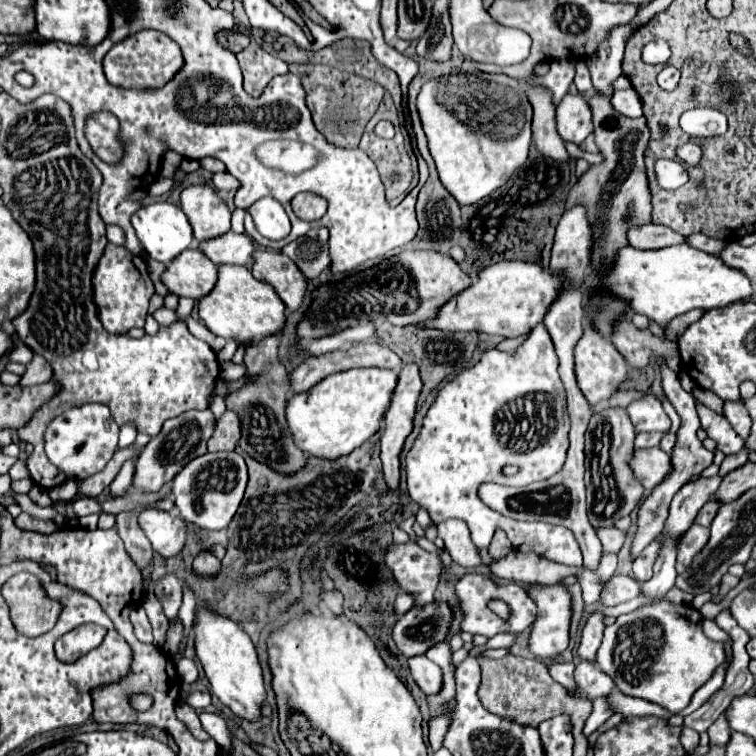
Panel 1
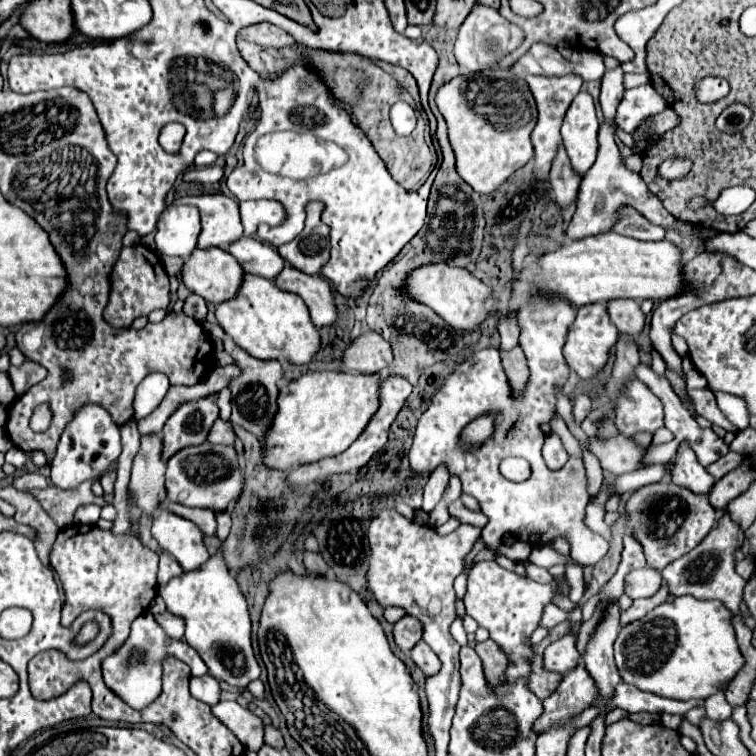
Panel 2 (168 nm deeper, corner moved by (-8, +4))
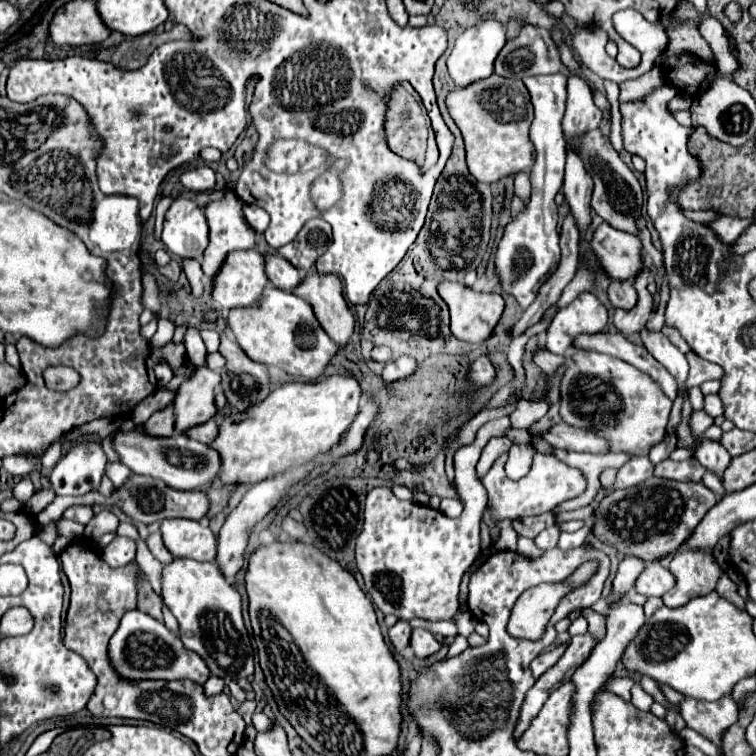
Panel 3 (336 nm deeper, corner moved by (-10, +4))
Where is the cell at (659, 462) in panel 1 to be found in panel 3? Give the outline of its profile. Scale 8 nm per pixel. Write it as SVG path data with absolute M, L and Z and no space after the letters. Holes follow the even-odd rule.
M565 423L551 427L543 439L555 449L565 449L565 451L583 451L595 455L607 455L611 451L607 439L595 435L593 431L583 431L579 427L571 427Z

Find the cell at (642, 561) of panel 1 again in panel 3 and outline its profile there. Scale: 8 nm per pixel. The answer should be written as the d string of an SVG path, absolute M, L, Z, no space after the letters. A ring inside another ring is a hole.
M651 477L631 489L613 491L599 505L595 505L593 535L619 549L623 555L635 555L643 561L659 561L679 551L715 503L716 495L703 483L681 483Z

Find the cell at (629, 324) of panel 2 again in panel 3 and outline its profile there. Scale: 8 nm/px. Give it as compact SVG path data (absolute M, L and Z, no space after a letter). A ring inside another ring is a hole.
M613 283L609 285L607 295L609 295L609 303L613 305L613 309L631 311L637 305L637 291L633 283Z

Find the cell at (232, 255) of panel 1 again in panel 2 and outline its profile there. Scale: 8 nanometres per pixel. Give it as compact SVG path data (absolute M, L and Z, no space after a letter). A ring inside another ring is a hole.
M241 237L233 245L229 245L229 253L237 257L245 273L259 275L275 281L275 277L283 271L285 261L281 255L267 243L261 243L255 237Z

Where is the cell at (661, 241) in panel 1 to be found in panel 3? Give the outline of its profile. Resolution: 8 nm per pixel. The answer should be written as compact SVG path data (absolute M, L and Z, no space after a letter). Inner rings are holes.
M597 129L589 131L583 139L579 139L579 153L583 155L585 167L595 181L593 199L591 199L591 207L595 209L595 213L603 217L603 221L609 223L611 227L639 235L637 219L643 213L643 189L633 171L619 159L619 153L609 143L603 143L603 139L599 139Z

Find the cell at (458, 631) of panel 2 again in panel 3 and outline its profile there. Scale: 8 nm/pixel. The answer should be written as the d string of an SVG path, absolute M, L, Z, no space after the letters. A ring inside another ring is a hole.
M415 619L411 621L411 627L417 628L422 627L430 631L433 635L441 634L443 636L457 636L458 631L454 621L440 621L440 622L430 622L424 619Z

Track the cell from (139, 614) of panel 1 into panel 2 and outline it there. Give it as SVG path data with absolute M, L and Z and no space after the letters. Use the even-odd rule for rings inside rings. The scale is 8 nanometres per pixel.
M145 611L145 613L141 613L141 617L137 617L131 623L129 639L101 663L105 685L111 691L115 691L117 695L121 695L121 699L125 703L131 703L135 709L147 707L149 701L155 701L155 697L161 693L161 673L163 673L165 657L183 659L183 663L187 663L191 667L193 677L201 677L207 673L207 665L201 661L197 651L191 649L185 641L167 637L165 631L153 619L153 615L149 611Z

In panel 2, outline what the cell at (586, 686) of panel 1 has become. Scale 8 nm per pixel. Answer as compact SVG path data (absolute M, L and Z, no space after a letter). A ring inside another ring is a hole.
M585 667L569 671L557 691L543 701L543 713L537 723L533 723L533 731L541 735L541 731L545 731L545 727L553 727L553 723L569 723L573 715L581 713L585 707L591 707L595 697L597 687Z

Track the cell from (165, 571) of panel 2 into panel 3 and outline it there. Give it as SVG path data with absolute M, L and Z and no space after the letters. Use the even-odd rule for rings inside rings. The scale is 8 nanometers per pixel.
M157 531L157 533L153 533L145 543L147 543L149 551L155 555L155 559L159 559L159 561L161 561L161 565L171 563L173 555L165 549L165 545L163 545L163 541L161 541L161 533L159 533L159 531Z

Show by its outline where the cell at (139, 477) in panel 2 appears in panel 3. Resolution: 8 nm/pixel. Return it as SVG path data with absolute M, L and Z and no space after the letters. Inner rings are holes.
M171 407L153 413L153 415L145 421L143 431L145 431L147 435L153 435L153 437L171 437L171 435L175 433L175 431L173 431L173 411L171 411Z

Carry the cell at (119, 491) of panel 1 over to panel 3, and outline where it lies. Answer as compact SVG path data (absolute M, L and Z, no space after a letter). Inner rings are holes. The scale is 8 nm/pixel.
M157 389L155 393L151 393L143 403L139 403L139 407L133 411L133 421L135 425L143 425L143 421L147 421L157 409L165 409L173 403L177 391L171 389Z

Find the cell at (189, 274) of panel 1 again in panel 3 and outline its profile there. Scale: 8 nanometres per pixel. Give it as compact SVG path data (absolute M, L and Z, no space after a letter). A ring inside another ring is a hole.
M255 249L233 251L225 257L211 285L211 299L223 307L245 307L259 299L267 275L263 273L263 257Z

